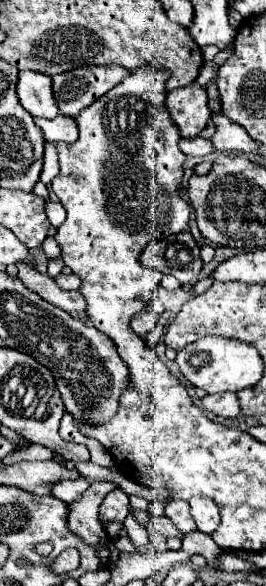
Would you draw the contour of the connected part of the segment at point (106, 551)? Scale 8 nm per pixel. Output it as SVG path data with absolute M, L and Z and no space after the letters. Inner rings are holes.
M96 481L88 487L88 491L82 495L80 501L68 505L68 525L70 525L70 529L78 537L82 537L88 545L98 549L98 555L108 569L112 569L116 565L118 549L114 547L114 543L108 543L104 526L98 518L98 507L104 501L104 497L114 489L116 489L114 483Z

